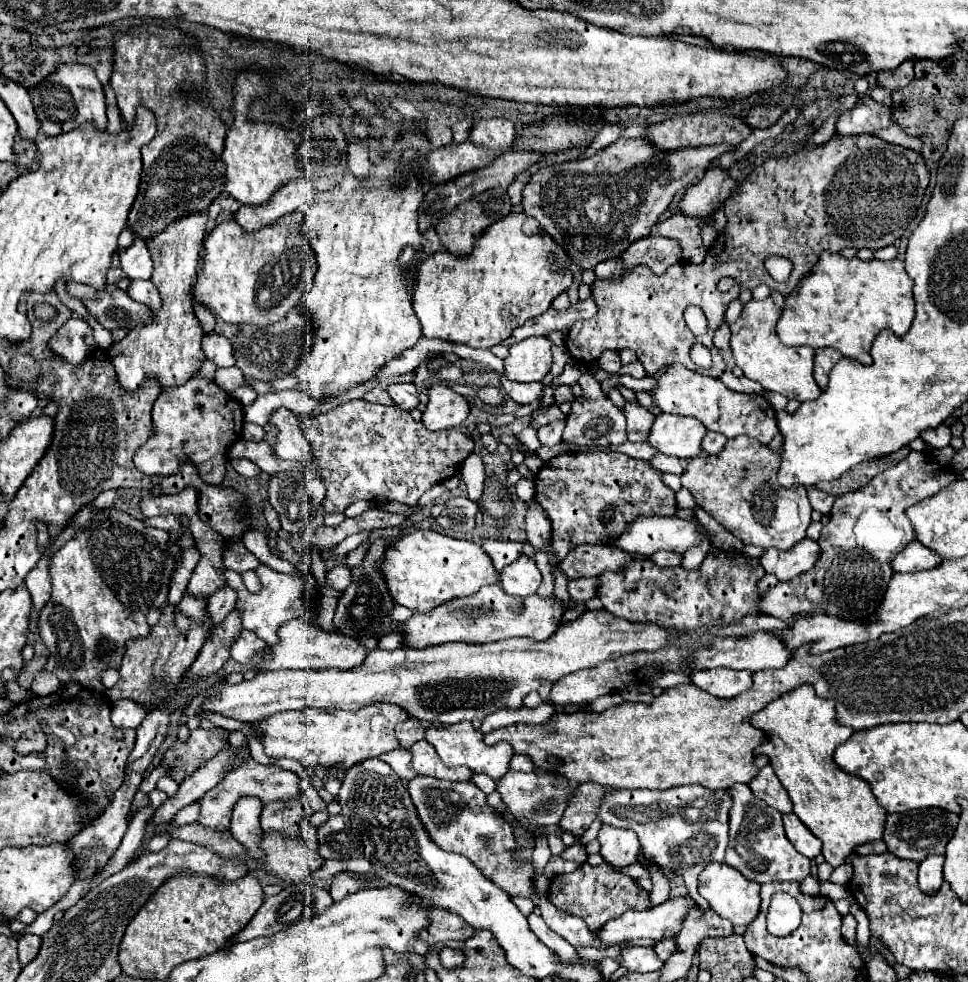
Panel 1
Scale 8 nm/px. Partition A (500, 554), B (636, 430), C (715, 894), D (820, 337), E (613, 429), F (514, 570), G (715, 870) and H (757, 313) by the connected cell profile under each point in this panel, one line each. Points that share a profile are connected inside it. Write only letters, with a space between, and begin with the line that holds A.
A
B
C G
D
E
F
H

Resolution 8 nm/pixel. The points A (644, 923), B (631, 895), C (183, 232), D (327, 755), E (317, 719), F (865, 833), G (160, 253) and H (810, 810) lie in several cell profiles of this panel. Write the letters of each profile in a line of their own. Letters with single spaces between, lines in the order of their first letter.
A
B
C G
D E
F H

